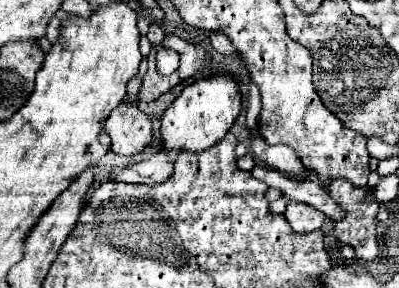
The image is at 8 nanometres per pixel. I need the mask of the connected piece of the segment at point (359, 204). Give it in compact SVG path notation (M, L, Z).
M334 180L330 184L330 196L334 200L338 200L338 204L346 210L346 218L342 222L336 222L334 226L334 236L342 242L348 244L356 250L356 258L360 260L374 260L378 256L378 242L376 242L376 210L378 210L378 202L374 198L374 192L368 186L354 186L348 180Z

